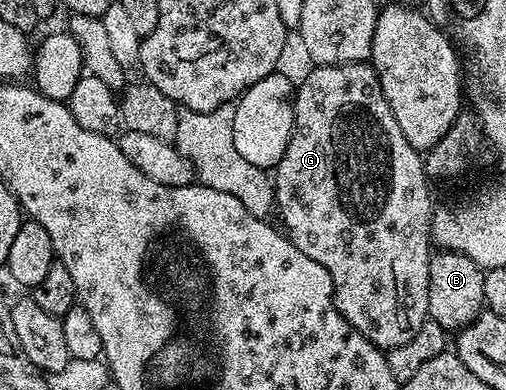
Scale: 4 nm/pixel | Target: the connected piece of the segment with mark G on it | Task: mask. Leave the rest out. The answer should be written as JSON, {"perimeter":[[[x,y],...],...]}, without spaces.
{"perimeter":[[[369,62],[361,64],[319,64],[311,67],[311,69],[311,72],[303,78],[302,84],[300,80],[297,85],[294,93],[292,138],[288,142],[288,150],[284,150],[284,158],[280,158],[278,167],[273,169],[272,172],[276,212],[282,215],[283,225],[281,224],[281,227],[296,246],[296,250],[308,254],[308,258],[312,258],[312,262],[320,262],[320,266],[324,266],[324,270],[328,270],[334,287],[334,305],[340,310],[342,317],[378,348],[389,350],[408,342],[408,338],[412,338],[412,334],[416,334],[416,330],[420,330],[420,326],[428,318],[428,270],[430,269],[432,255],[431,181],[427,177],[423,157],[408,142],[408,138],[404,138],[396,118],[392,118],[392,110],[384,98],[373,64]]]}

